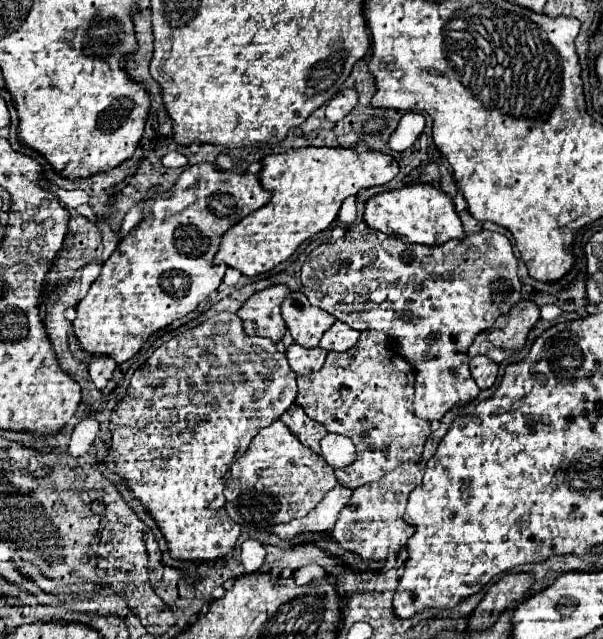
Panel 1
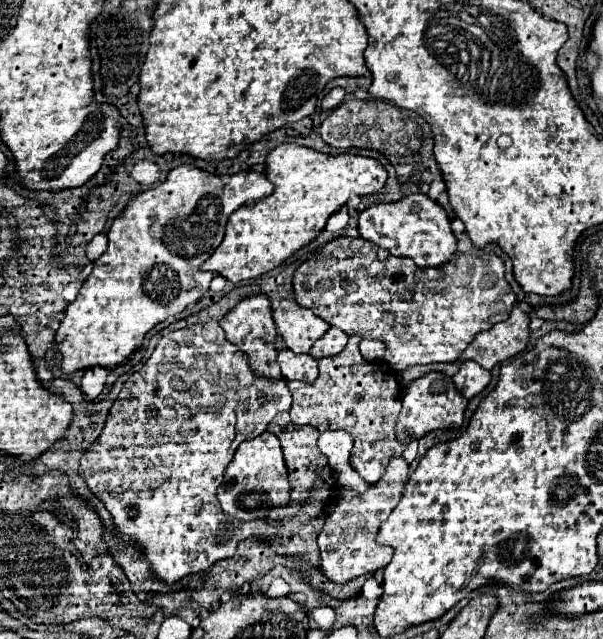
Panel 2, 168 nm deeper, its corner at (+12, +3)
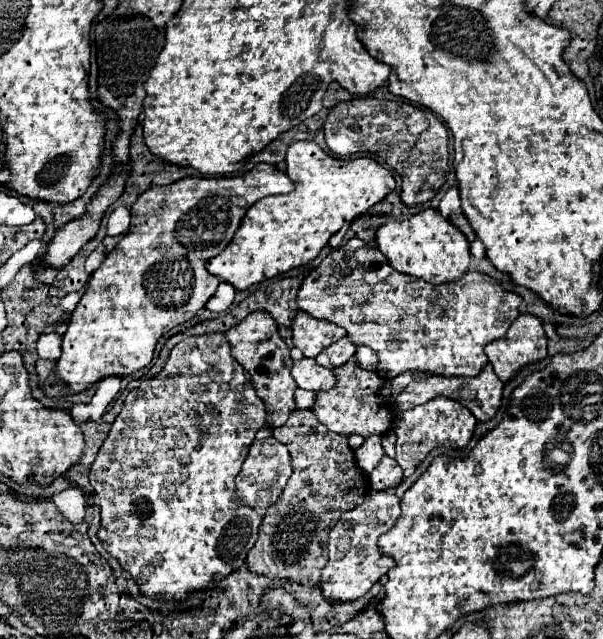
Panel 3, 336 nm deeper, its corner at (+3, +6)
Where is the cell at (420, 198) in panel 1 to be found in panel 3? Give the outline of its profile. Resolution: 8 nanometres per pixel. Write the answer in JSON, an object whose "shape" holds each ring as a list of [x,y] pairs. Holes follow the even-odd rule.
{"shape":[[[423,210],[409,220],[397,220],[377,230],[377,248],[389,260],[389,264],[415,278],[423,278],[429,284],[457,282],[469,272],[469,242],[467,238],[437,210]]]}

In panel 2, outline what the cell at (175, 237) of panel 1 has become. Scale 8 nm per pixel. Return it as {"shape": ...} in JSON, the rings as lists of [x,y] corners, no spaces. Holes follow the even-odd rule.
{"shape":[[[180,165],[172,169],[164,183],[138,193],[120,217],[114,219],[108,231],[108,249],[96,259],[90,277],[78,291],[74,303],[66,307],[66,315],[56,331],[56,341],[62,353],[62,371],[68,375],[76,369],[94,365],[116,367],[134,349],[142,345],[142,337],[164,319],[184,311],[208,293],[214,273],[202,271],[200,265],[222,243],[224,225],[238,207],[246,201],[260,201],[274,191],[274,185],[258,171],[240,171],[236,175],[212,175],[196,165]]]}

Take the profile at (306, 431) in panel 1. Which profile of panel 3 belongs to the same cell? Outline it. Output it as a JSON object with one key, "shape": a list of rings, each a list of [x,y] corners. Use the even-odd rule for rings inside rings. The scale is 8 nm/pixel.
{"shape":[[[293,410],[289,420],[273,428],[273,436],[287,446],[293,462],[289,484],[261,522],[259,538],[247,554],[247,568],[267,578],[285,578],[303,586],[315,586],[327,564],[325,548],[329,530],[343,512],[357,508],[369,494],[369,480],[355,464],[345,436],[329,432],[311,410]]]}

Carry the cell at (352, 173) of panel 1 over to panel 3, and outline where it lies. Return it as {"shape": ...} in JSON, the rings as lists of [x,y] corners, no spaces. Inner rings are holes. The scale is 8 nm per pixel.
{"shape":[[[315,142],[291,144],[285,162],[287,176],[295,182],[295,190],[291,194],[267,196],[255,202],[247,210],[225,252],[207,264],[211,274],[219,276],[235,290],[247,290],[253,284],[311,262],[335,232],[367,214],[395,190],[393,174],[373,158],[333,158]]]}

